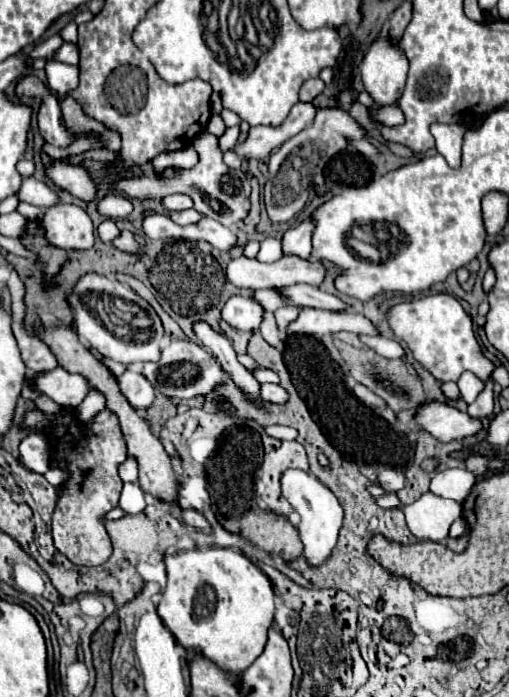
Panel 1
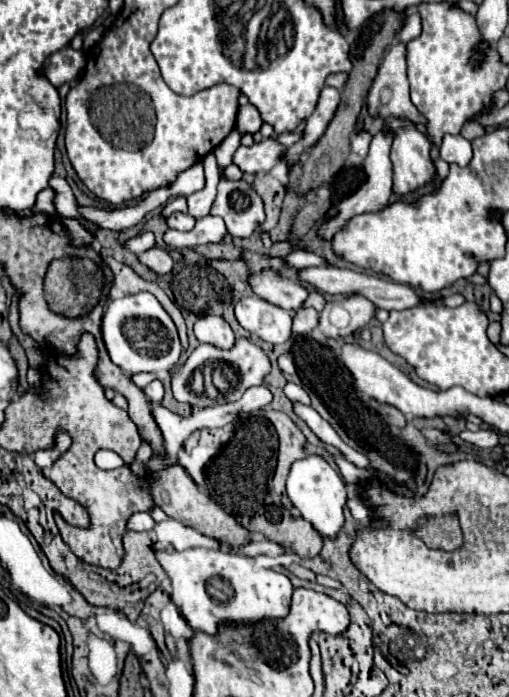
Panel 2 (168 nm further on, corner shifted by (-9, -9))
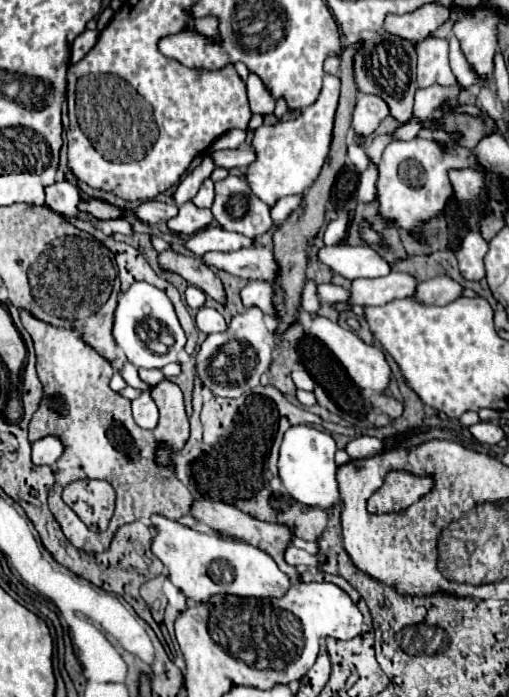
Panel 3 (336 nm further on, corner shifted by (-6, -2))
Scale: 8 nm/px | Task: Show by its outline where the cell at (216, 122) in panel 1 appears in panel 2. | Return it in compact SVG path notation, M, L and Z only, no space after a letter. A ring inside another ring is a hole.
M264 138L262 142L254 146L240 146L232 158L232 162L242 170L242 172L270 172L274 164L282 160L284 148L274 140L274 138Z

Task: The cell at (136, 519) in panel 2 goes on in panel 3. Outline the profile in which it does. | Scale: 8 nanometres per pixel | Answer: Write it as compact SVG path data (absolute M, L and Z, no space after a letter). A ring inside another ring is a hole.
M151 515L151 523L157 527L151 551L167 567L169 579L183 595L195 603L207 603L213 595L237 595L237 597L283 597L291 585L289 577L279 571L277 563L261 549L245 541L229 541L221 537L209 537L189 527L177 525L161 515ZM217 559L217 573L211 573L211 565Z

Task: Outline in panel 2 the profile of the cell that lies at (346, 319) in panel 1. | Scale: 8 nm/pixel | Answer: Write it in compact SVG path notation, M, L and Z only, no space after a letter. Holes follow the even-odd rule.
M348 296L336 302L328 302L320 312L318 330L328 338L346 338L360 332L376 314L376 306L360 296Z

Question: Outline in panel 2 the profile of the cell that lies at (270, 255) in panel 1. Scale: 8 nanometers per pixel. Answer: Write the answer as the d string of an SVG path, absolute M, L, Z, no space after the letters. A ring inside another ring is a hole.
M298 250L298 252L290 252L288 256L284 256L284 264L286 266L296 266L296 268L310 268L310 266L328 266L328 262L314 254L314 252L304 252L304 250Z

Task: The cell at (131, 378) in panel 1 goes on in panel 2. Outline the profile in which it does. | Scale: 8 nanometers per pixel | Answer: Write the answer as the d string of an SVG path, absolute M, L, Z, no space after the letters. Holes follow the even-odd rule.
M160 380L150 382L150 384L144 388L144 394L146 394L146 398L148 398L150 402L162 402L162 398L164 398L164 386L162 386L162 382L160 382Z

